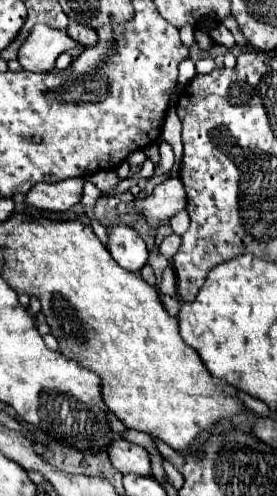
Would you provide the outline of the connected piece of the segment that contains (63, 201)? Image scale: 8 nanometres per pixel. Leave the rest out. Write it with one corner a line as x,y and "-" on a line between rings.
70,178
56,184
36,184
26,194
26,204
44,210
64,212
80,202
82,186
84,186
84,178

